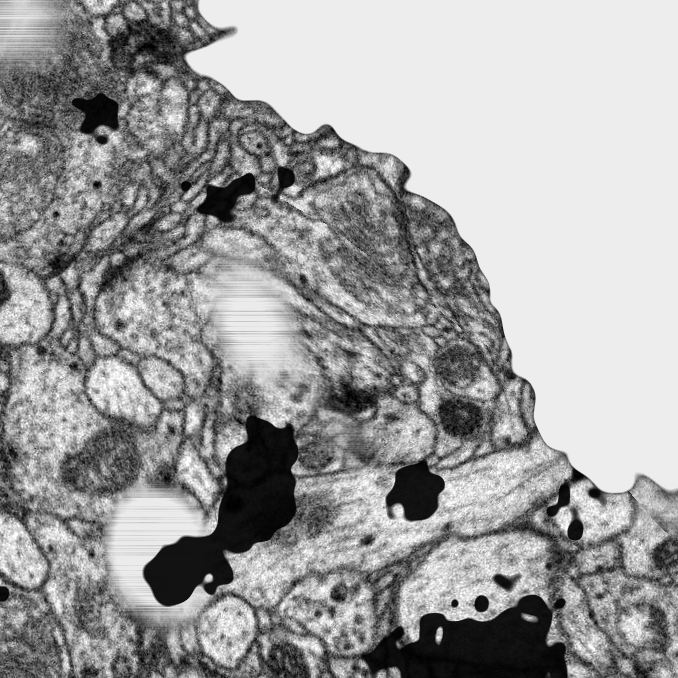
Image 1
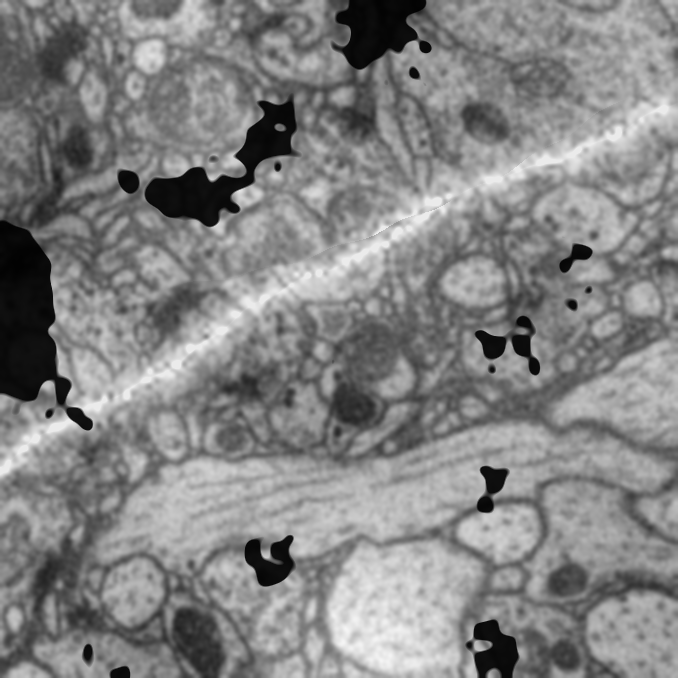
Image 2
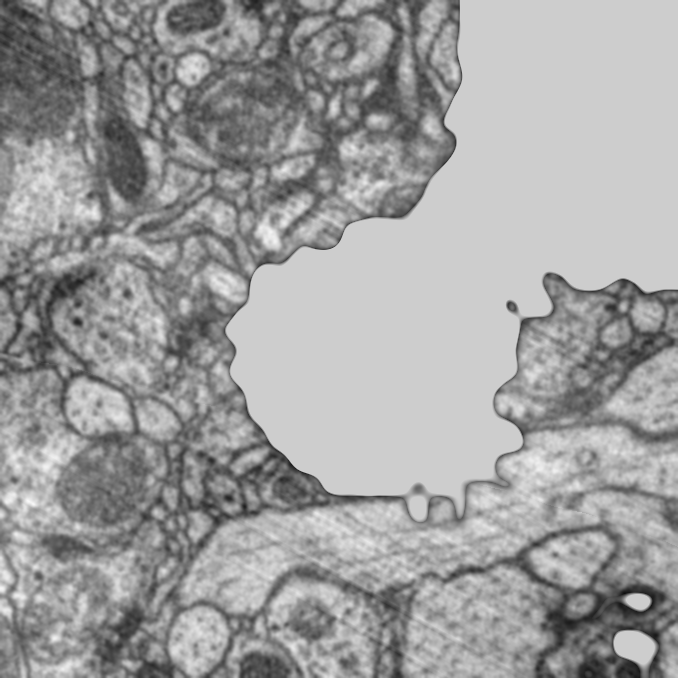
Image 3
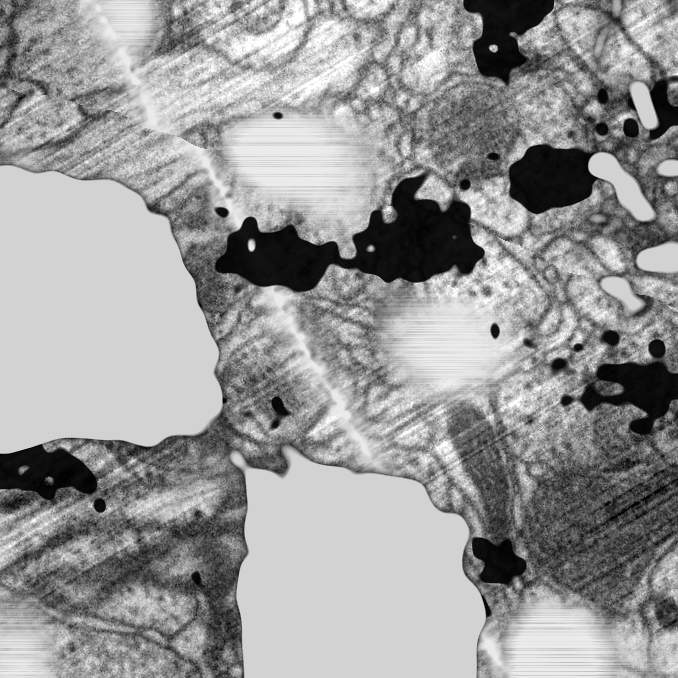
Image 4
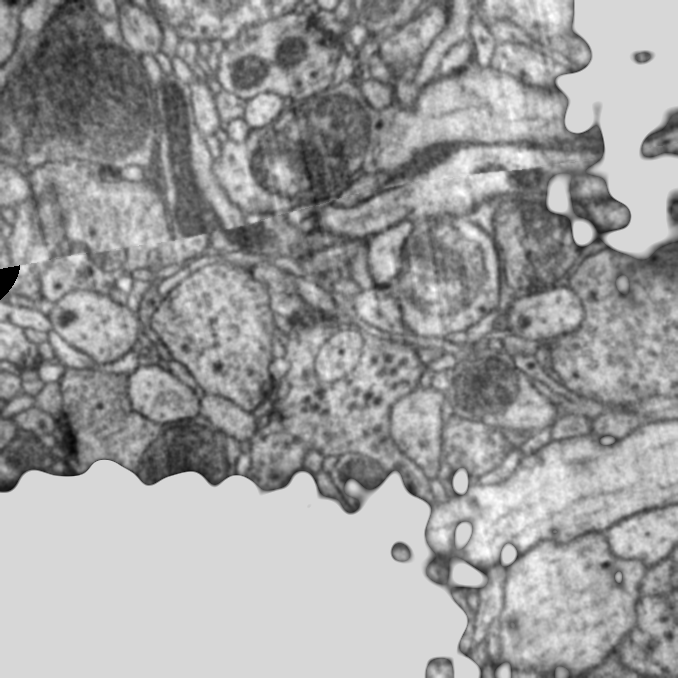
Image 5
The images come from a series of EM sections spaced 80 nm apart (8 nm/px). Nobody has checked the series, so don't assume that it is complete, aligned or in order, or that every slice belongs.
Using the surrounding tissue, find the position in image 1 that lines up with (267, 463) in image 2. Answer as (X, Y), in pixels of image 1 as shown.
(366, 477)

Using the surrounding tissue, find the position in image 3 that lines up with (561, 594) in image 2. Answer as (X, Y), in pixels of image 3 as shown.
(622, 617)

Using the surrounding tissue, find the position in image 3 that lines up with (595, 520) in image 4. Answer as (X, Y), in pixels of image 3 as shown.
(14, 85)

